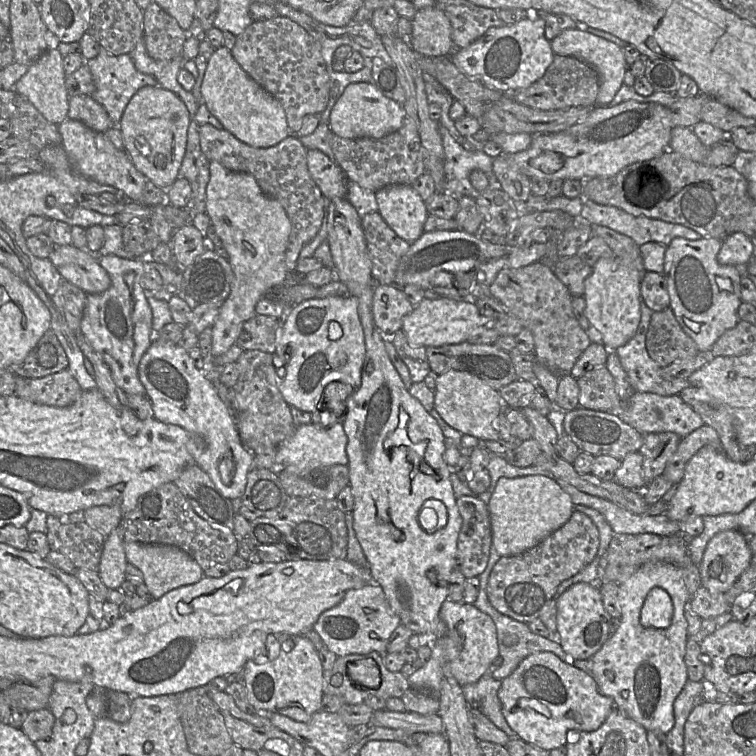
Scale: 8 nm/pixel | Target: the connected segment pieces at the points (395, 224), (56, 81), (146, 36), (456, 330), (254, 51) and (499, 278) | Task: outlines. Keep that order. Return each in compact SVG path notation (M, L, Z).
M389 185L375 192L378 213L388 226L409 243L418 240L424 233L423 226L428 217L425 201L410 185Z
M49 47L32 62L14 90L25 96L50 122L60 124L68 118L69 99L63 68L63 54Z
M155 2L143 10L143 41L154 60L168 61L182 55L187 34L176 19Z
M447 297L437 299L424 298L403 321L402 331L413 346L439 347L459 344L467 341L471 334L480 327L495 328L496 320L479 313L474 303L453 300Z
M287 17L255 21L243 33L236 36L236 43L230 50L242 69L282 105L291 133L296 133L307 115L322 114L330 97L330 78L322 57L320 45L300 25Z
M542 262L516 269L503 269L497 274L489 290L492 297L497 299L509 314L518 318L523 327L534 336L536 361L560 376L569 374L578 358L590 346L591 340L575 317L570 291L555 276L552 269Z

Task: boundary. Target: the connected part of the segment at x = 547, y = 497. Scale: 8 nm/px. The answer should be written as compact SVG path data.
M541 475L500 478L487 507L492 546L501 557L518 555L534 547L563 526L575 509L570 495L554 480Z

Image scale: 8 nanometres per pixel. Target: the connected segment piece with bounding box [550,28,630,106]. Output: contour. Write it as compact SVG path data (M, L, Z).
M578 28L565 30L550 42L554 54L576 57L595 68L599 76L597 105L609 105L624 84L625 72L630 68L625 61L623 49L602 37L593 35L588 31L579 30Z

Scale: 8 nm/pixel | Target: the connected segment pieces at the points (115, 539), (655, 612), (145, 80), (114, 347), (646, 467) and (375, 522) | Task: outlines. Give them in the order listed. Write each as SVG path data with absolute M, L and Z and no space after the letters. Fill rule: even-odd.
M121 525L106 538L98 568L103 583L111 590L118 590L126 581L125 571L128 561L124 550Z
M655 587L647 595L641 610L641 623L646 627L667 628L673 617L673 603L670 595Z
M100 47L99 54L85 60L93 77L95 91L92 97L100 103L112 119L114 126L119 126L122 115L132 97L145 86L158 86L158 81L151 75L138 71L129 54L112 55Z
M97 255L101 267L108 273L111 285L99 294L87 295L81 320L81 332L90 346L110 369L119 388L126 394L146 396L138 375L142 356L154 340L152 311L142 288L142 276L149 269L140 259L124 259L115 255Z
M673 432L643 434L643 444L639 451L643 456L643 470L647 484L664 473L680 440L681 437Z
M346 198L330 200L327 241L334 261L335 278L347 286L350 295L358 298L358 313L365 339L362 382L347 400L347 410L342 423L347 435L349 486L354 498L353 528L373 580L382 587L390 607L400 617L401 624L414 634L438 639L446 632L446 624L440 617L440 610L443 602L449 598L449 576L457 565L457 543L462 525L450 479L452 468L444 459L446 438L437 421L411 396L388 356L385 348L386 335L377 327L372 313L376 284L372 276L372 263L361 218ZM428 499L442 501L448 513L446 526L433 533L425 531L418 520L419 511ZM432 568L436 568L439 576L445 576L446 581L433 585L427 576Z

